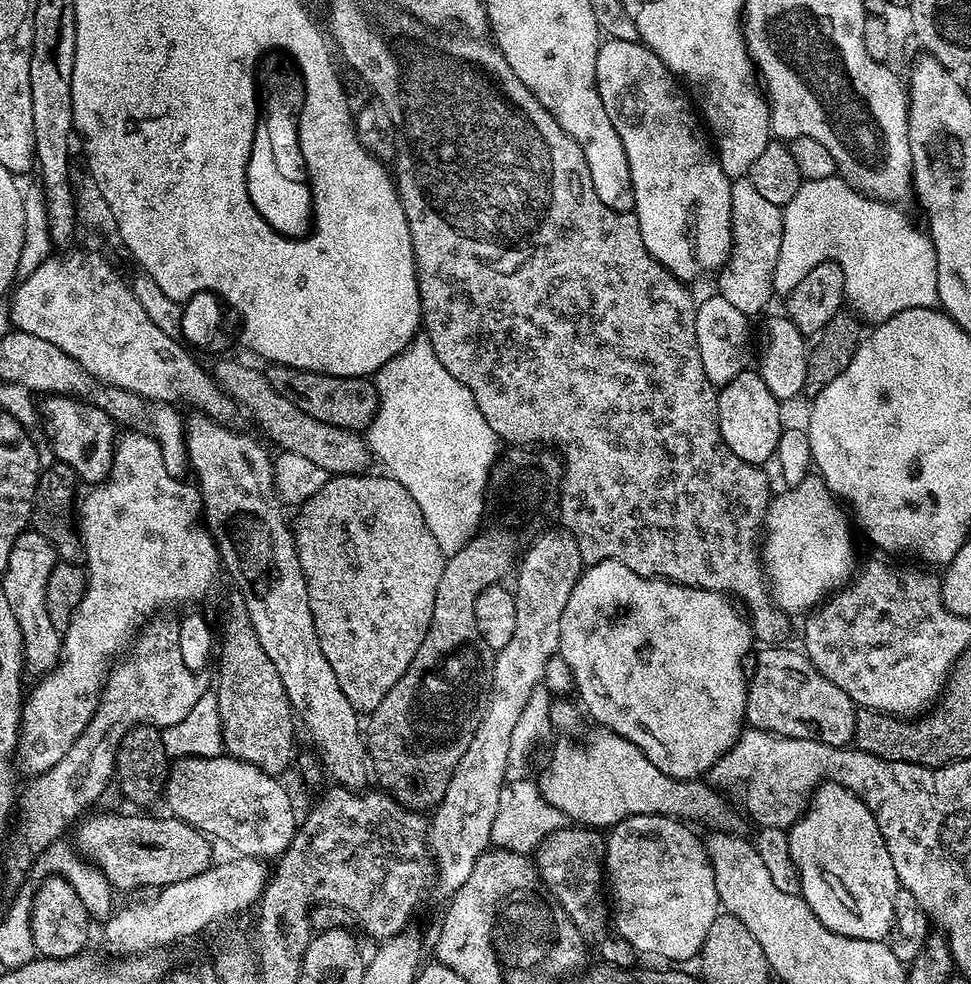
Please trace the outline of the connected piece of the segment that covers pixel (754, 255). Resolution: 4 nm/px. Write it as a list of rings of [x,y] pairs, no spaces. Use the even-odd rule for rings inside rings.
[[[740,177],[731,186],[732,252],[720,270],[718,294],[744,316],[752,318],[773,299],[773,278],[780,254],[783,230],[781,205],[767,201],[747,177]]]

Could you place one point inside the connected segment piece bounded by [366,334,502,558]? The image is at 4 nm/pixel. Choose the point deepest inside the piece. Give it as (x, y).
(428, 432)

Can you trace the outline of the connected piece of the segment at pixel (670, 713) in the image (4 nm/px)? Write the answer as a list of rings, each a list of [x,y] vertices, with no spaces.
[[[607,560],[587,565],[581,571],[574,590],[570,590],[566,610],[562,610],[562,630],[560,631],[558,653],[558,656],[564,659],[570,668],[575,684],[574,692],[575,695],[580,695],[579,703],[582,705],[583,711],[587,715],[589,712],[600,723],[597,725],[601,729],[634,742],[634,746],[638,746],[638,750],[642,750],[642,754],[646,754],[646,758],[650,758],[650,762],[654,762],[654,766],[658,766],[658,770],[662,770],[662,774],[675,780],[701,779],[714,766],[714,762],[718,762],[718,758],[722,758],[722,754],[730,751],[746,724],[744,711],[748,697],[749,677],[746,675],[746,664],[744,668],[744,659],[747,658],[748,651],[750,651],[749,656],[753,651],[754,637],[751,623],[742,615],[741,609],[739,607],[736,609],[735,606],[737,607],[729,597],[721,593],[676,584],[673,580],[657,580],[651,576],[634,574],[634,570],[630,570],[630,566],[622,566],[622,562]]]

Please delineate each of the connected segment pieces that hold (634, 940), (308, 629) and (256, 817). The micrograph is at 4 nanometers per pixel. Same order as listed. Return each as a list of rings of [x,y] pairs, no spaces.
[[[642,814],[641,816],[631,816],[622,822],[612,825],[606,836],[604,846],[604,870],[606,873],[606,888],[610,893],[610,920],[616,928],[615,935],[626,938],[626,942],[630,942],[630,946],[636,948],[637,953],[648,956],[661,956],[664,962],[680,962],[676,960],[688,960],[699,957],[700,948],[706,940],[706,934],[709,933],[710,926],[713,925],[716,916],[721,914],[720,899],[718,898],[718,890],[714,886],[714,872],[708,861],[708,853],[702,840],[699,840],[694,833],[691,832],[689,825],[679,818],[670,816],[655,816],[654,814]]]
[[[192,410],[187,413],[184,421],[184,444],[188,448],[188,462],[191,471],[196,471],[196,477],[194,477],[195,483],[200,490],[200,502],[202,505],[202,515],[204,523],[208,526],[208,531],[212,533],[217,548],[220,552],[221,565],[225,568],[226,572],[232,576],[233,580],[238,584],[237,589],[241,594],[245,604],[246,610],[248,610],[248,616],[254,627],[254,631],[258,636],[260,645],[264,648],[269,660],[274,663],[278,676],[282,679],[284,684],[284,690],[289,698],[290,705],[293,711],[300,715],[301,721],[304,720],[305,726],[310,730],[310,736],[313,744],[316,746],[315,753],[323,771],[333,779],[332,782],[336,783],[339,787],[344,787],[353,791],[361,791],[367,787],[366,780],[370,778],[370,764],[367,759],[367,745],[362,735],[362,724],[359,724],[359,713],[352,703],[343,694],[342,688],[338,685],[337,675],[334,674],[334,670],[330,667],[330,662],[327,661],[325,654],[322,653],[321,643],[318,642],[317,628],[314,626],[313,611],[310,610],[309,602],[309,588],[308,582],[304,576],[304,571],[301,568],[300,556],[296,550],[296,539],[293,529],[290,527],[290,520],[284,517],[285,509],[282,507],[282,501],[276,494],[276,483],[274,482],[274,466],[272,465],[274,456],[273,453],[268,453],[258,441],[252,436],[247,436],[244,432],[235,432],[234,429],[228,428],[227,423],[212,420],[207,414],[199,410]]]
[[[227,754],[186,756],[177,759],[169,767],[162,800],[163,803],[168,803],[167,811],[176,819],[186,822],[191,828],[197,828],[213,841],[221,840],[222,843],[229,844],[233,853],[272,862],[281,857],[290,846],[298,827],[298,816],[296,818],[296,812],[292,809],[292,796],[279,782],[275,775]]]

